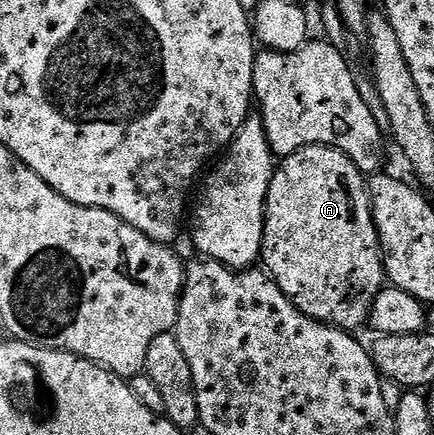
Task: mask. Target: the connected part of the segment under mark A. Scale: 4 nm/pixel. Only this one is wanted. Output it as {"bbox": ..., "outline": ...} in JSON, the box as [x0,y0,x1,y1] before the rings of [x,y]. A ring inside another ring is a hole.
{"bbox":[260,144,386,330],"outline":[[[312,144],[308,148],[299,148],[294,154],[283,157],[275,165],[268,191],[268,201],[264,207],[264,241],[260,247],[260,255],[263,267],[276,281],[282,294],[286,294],[288,301],[311,320],[318,320],[321,324],[331,324],[334,328],[345,330],[356,330],[352,328],[365,327],[368,324],[374,298],[386,284],[384,258],[380,251],[380,236],[376,233],[376,223],[372,217],[372,197],[368,194],[368,180],[365,173],[360,171],[359,166],[345,152],[339,152],[336,148],[328,148],[325,144]]]}

